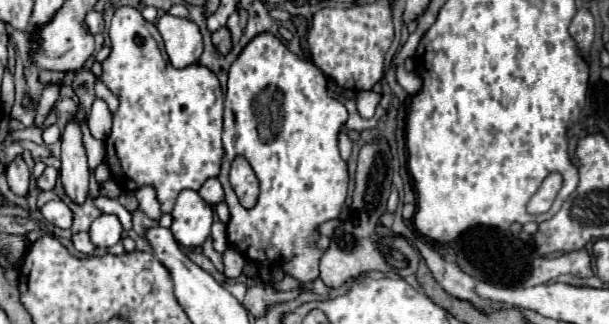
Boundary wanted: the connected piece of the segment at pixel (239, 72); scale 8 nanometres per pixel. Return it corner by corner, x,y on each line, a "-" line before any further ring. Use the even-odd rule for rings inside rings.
264,31
258,33
238,55
230,67
228,89
224,101
224,149
226,159
218,175
226,203
230,207
228,221
228,243
236,247
244,257
260,265
260,279
272,279
272,265
282,265
282,271
294,277
300,285
308,285
318,279
318,261
322,259
322,249
316,245
320,239
318,225
340,215
348,195
348,165
338,151
338,133
342,123
348,121
346,107
326,93
326,77
312,63
294,55
278,37
-
242,155
252,165
258,181
260,195
252,209
244,209
228,181
230,161

